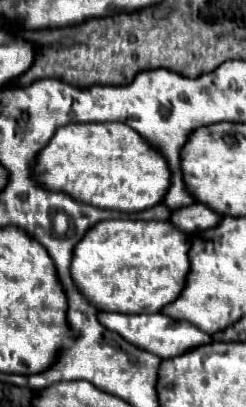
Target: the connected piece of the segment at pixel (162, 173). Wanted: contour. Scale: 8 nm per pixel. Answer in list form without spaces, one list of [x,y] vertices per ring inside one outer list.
[[[123,122],[61,126],[39,154],[35,178],[41,186],[63,190],[79,202],[119,212],[141,212],[163,202],[171,186],[167,158]]]

